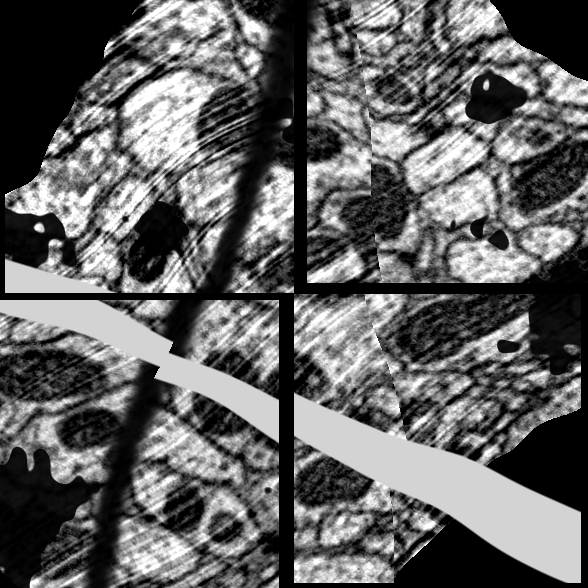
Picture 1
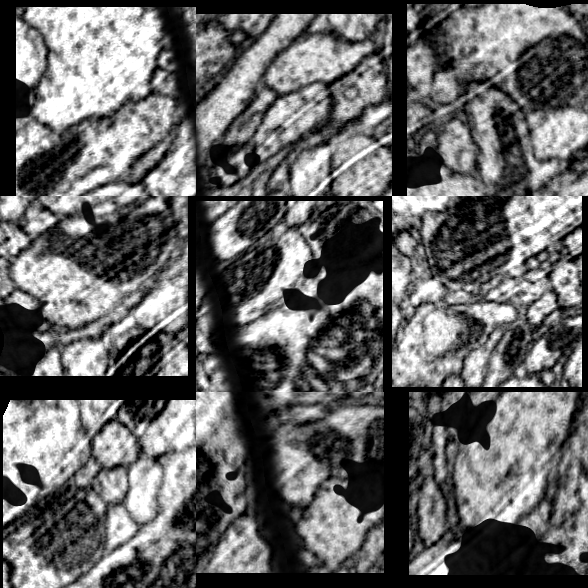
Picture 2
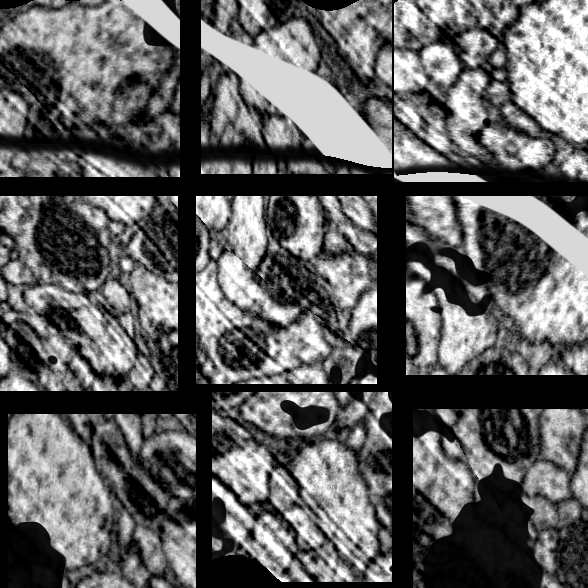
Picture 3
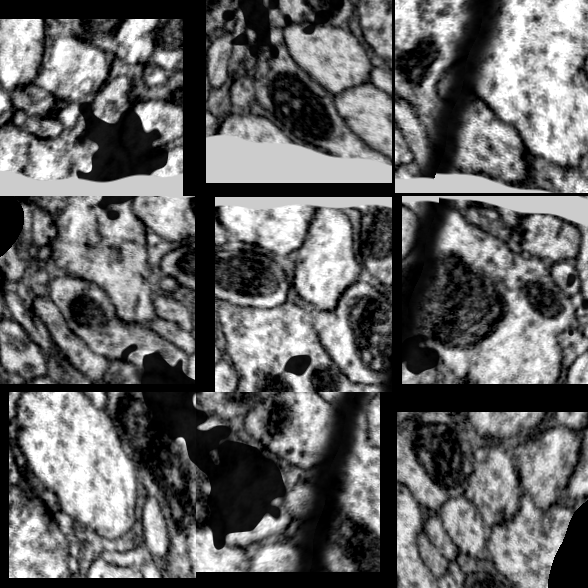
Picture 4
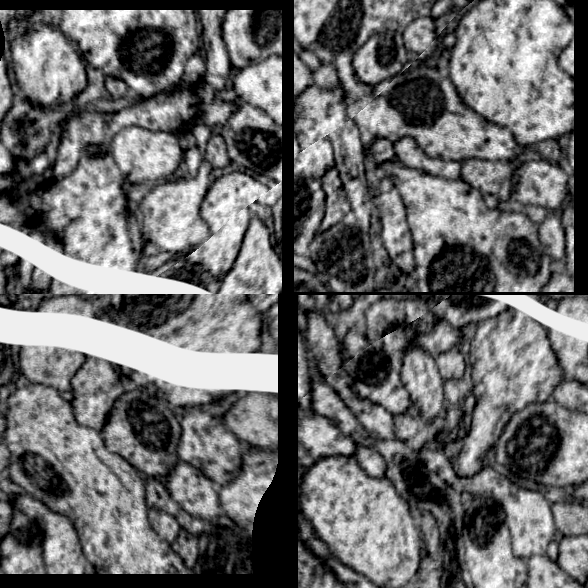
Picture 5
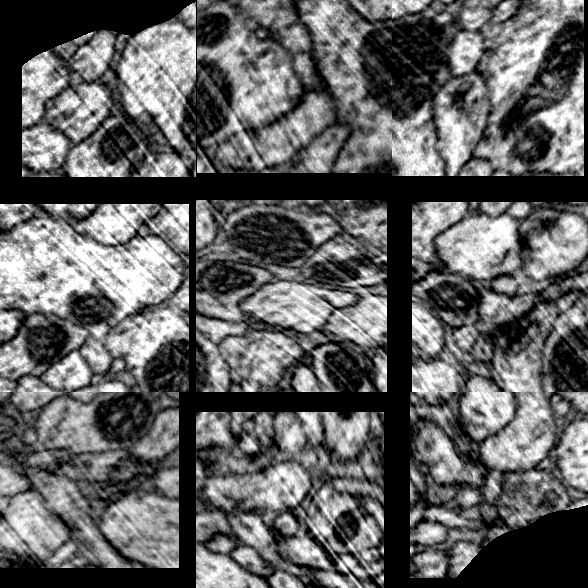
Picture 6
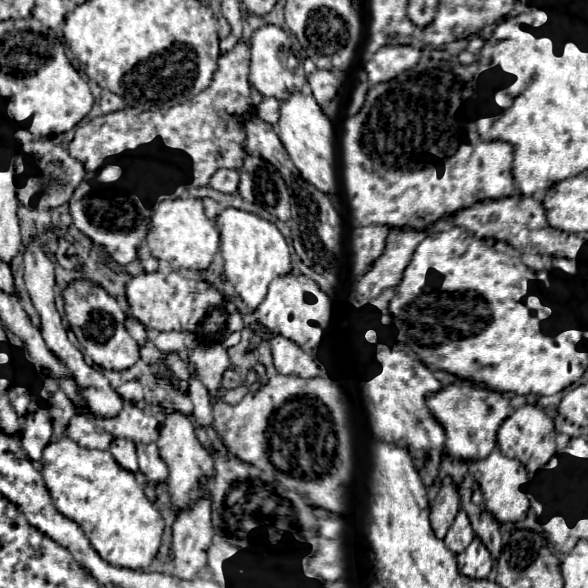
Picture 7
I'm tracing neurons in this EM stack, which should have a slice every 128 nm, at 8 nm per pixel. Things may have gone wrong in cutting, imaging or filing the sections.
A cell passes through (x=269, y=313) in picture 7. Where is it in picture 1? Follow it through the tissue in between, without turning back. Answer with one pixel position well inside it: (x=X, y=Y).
(x=455, y=152)

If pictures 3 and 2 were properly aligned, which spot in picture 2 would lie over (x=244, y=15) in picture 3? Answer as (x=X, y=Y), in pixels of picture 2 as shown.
(x=362, y=40)

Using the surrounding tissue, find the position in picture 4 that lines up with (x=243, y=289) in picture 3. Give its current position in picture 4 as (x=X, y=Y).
(x=332, y=323)

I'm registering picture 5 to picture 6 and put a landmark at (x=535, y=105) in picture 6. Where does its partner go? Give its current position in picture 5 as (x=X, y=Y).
(x=345, y=1)

